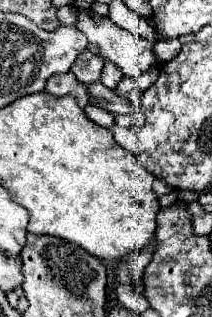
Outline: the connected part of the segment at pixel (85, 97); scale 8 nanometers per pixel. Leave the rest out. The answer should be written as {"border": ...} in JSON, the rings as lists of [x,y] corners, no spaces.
{"border":[[[69,71],[69,73],[61,73],[61,75],[53,75],[47,81],[45,87],[47,93],[55,95],[55,97],[63,97],[63,95],[73,95],[79,103],[79,107],[85,107],[89,103],[89,93],[85,89],[83,83],[77,81],[77,77]]]}

